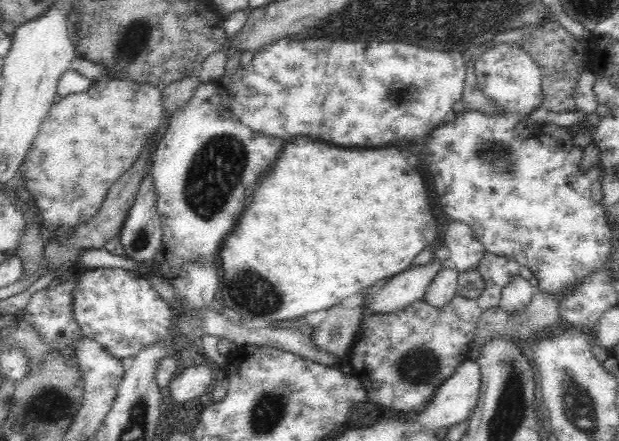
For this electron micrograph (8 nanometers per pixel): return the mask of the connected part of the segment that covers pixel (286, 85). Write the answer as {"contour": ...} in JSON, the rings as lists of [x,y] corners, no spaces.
{"contour":[[[283,38],[275,43],[264,45],[253,57],[252,63],[246,68],[241,65],[236,70],[235,75],[222,76],[214,80],[217,91],[221,96],[222,103],[235,114],[243,125],[251,128],[253,133],[257,132],[265,136],[271,136],[281,139],[285,137],[299,137],[307,135],[311,139],[321,139],[329,141],[333,145],[341,147],[377,147],[377,145],[387,145],[391,141],[419,141],[426,137],[435,129],[444,123],[443,118],[449,111],[452,111],[453,104],[457,99],[462,99],[462,91],[465,85],[465,67],[462,53],[457,51],[439,51],[431,48],[417,46],[411,43],[403,42],[380,42],[379,40],[359,40],[352,42],[347,40],[329,40],[327,38],[307,38],[304,40],[295,40],[295,38]]]}

